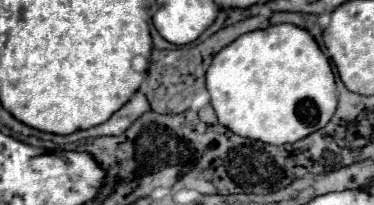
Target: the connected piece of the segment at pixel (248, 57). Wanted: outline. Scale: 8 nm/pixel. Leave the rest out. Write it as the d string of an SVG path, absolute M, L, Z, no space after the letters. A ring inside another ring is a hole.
M294 24L246 32L222 48L206 72L206 88L222 126L238 136L276 146L296 142L324 128L338 104L328 58L314 36Z

